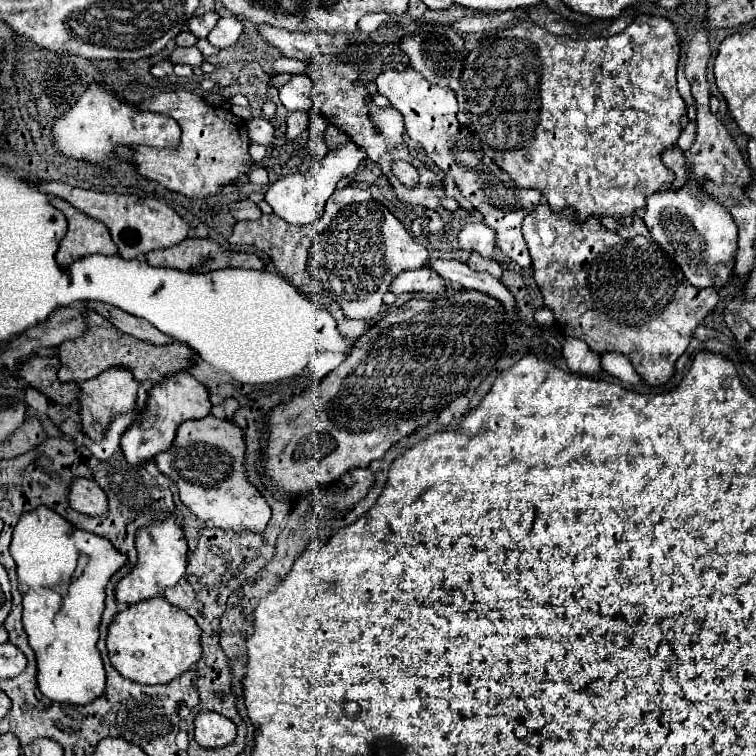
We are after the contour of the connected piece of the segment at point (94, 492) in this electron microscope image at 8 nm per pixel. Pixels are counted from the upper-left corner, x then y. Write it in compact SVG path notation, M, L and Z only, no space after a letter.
M75 478L69 486L69 494L67 494L69 506L75 512L87 514L87 516L101 516L101 512L105 512L105 492L101 492L101 488L97 488L97 484L93 484L91 480L85 478Z

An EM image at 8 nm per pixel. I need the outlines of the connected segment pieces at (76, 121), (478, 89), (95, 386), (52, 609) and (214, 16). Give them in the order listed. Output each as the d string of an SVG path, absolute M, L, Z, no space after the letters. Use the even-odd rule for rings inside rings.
M91 84L69 110L55 120L53 142L55 146L71 158L81 158L89 162L101 162L103 158L115 158L117 144L127 148L133 146L155 146L155 148L173 148L179 144L181 128L169 118L153 112L139 112L135 104L123 104L119 98L109 94L105 88Z
M637 16L631 26L625 28L625 32L615 34L611 38L567 38L567 36L553 36L545 28L533 24L533 22L521 22L513 28L497 32L497 36L485 38L465 60L465 72L461 76L461 84L457 88L457 100L459 100L459 122L481 142L481 148L495 160L495 164L505 170L521 188L537 188L553 212L561 212L565 208L571 208L577 214L579 222L585 222L589 216L613 216L615 220L625 220L635 214L635 210L645 206L645 198L659 192L661 188L671 186L673 172L665 168L661 162L661 154L671 148L685 124L687 118L687 104L677 92L675 84L675 72L679 62L679 38L677 38L677 26L661 16Z
M107 368L99 376L85 380L79 384L79 404L81 404L81 430L89 440L101 440L101 434L105 434L105 428L109 426L109 418L115 414L125 414L133 410L135 406L135 392L137 382L133 380L129 370L123 368Z
M37 508L21 516L21 520L13 530L11 556L17 564L19 592L23 598L21 622L37 660L37 686L49 700L55 702L67 702L67 704L93 702L105 692L105 668L101 654L97 650L97 640L99 640L97 628L105 608L105 584L127 562L127 558L121 552L117 552L109 544L109 540L101 540L101 536L93 536L91 532L75 528L63 516L57 516L57 512L49 508ZM79 556L87 556L89 560L81 576L75 578Z
M205 12L203 16L193 16L189 20L189 30L197 36L197 38L207 38L207 34L215 28L219 20L217 12Z

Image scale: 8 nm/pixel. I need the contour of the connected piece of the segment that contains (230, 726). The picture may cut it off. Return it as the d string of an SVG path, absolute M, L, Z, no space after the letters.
M199 712L195 716L195 742L203 748L221 748L233 742L235 724L217 712Z

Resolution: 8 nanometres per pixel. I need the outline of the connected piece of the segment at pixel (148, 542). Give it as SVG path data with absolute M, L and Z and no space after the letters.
M173 516L153 522L151 526L139 528L135 546L137 546L137 564L115 586L117 602L127 604L127 606L131 606L139 600L149 600L149 598L159 596L165 588L171 588L173 584L179 582L179 578L185 574L185 566L187 566L187 558L185 558L187 556L187 538L185 538L183 530L177 526Z

